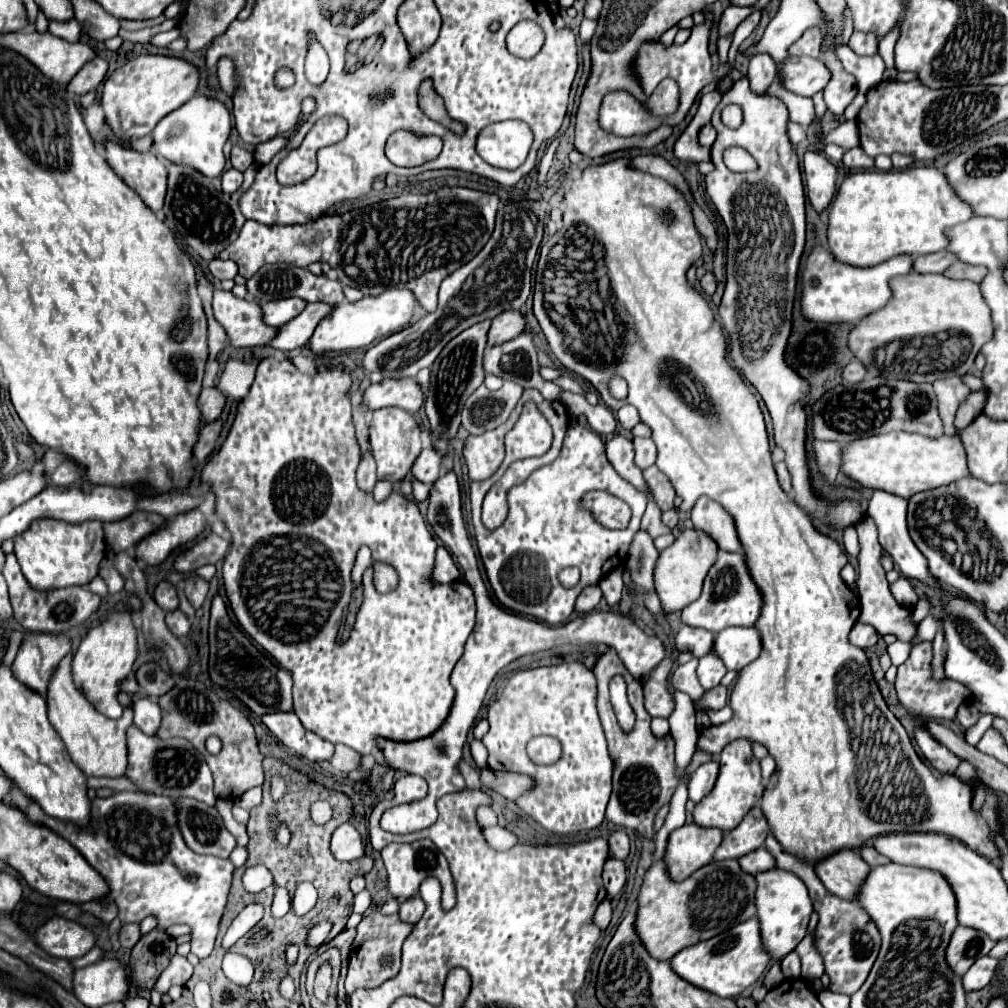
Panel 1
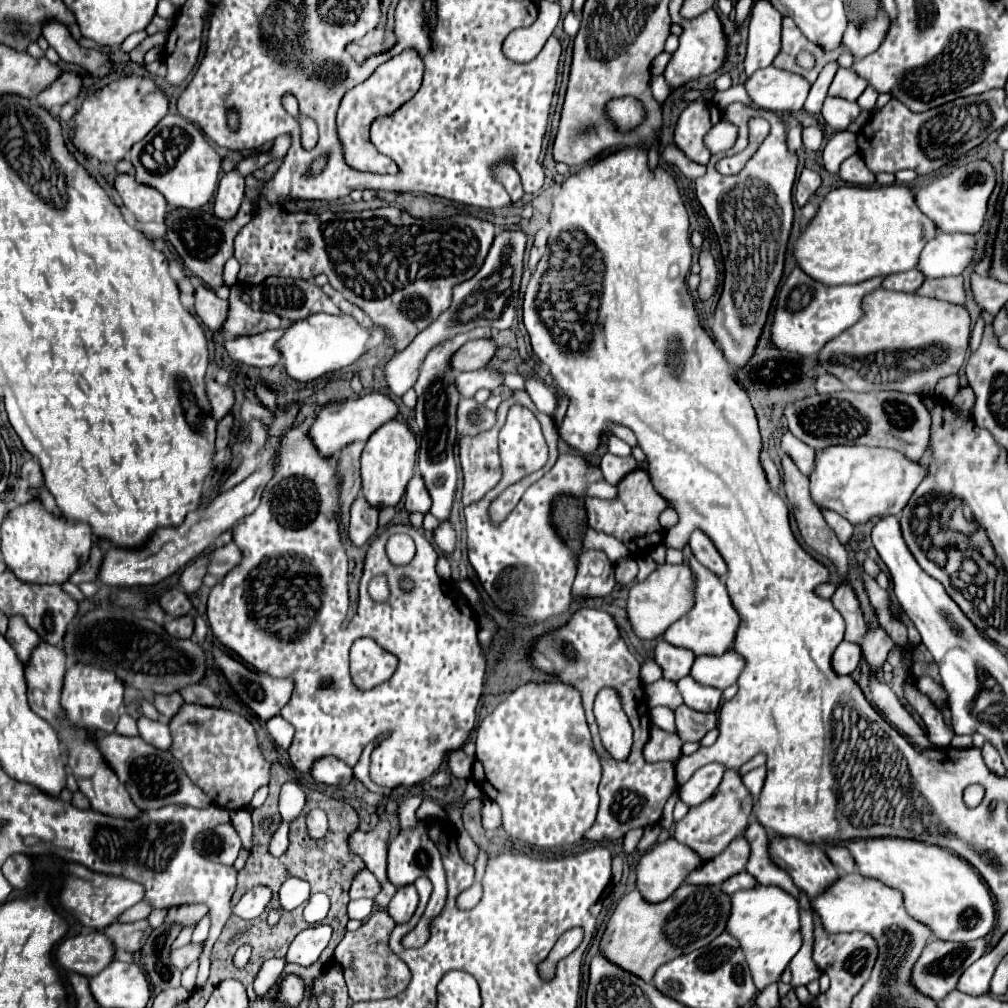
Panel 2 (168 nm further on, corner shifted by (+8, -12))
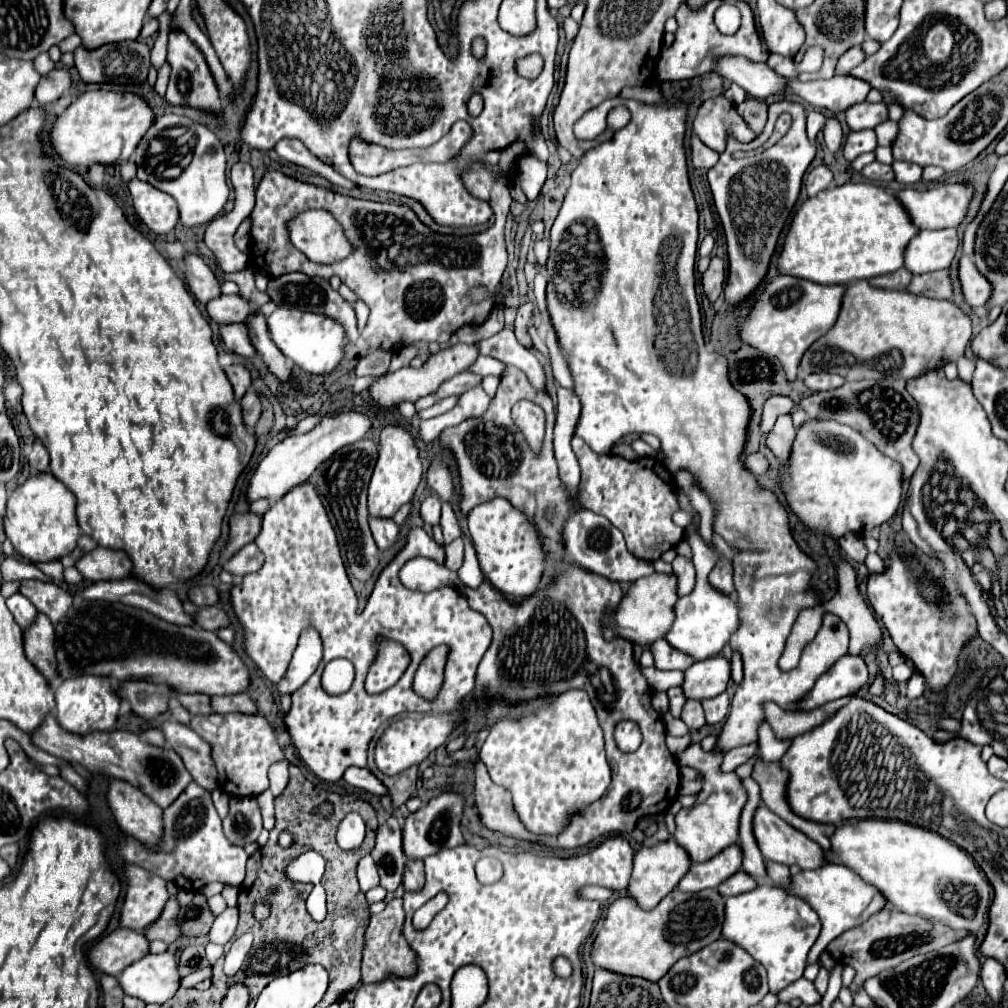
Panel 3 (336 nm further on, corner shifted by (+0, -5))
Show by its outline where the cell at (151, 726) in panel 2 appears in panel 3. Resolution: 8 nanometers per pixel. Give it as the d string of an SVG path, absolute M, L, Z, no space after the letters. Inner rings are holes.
M166 721L162 725L162 731L166 737L166 745L182 757L192 779L208 791L216 789L218 771L212 761L210 745L206 745L206 741L202 741L202 737L198 737L188 725L176 721Z

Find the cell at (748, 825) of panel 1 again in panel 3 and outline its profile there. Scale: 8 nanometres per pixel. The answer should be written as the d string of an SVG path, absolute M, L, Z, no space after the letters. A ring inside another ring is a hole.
M730 845L710 861L690 865L686 877L682 877L682 881L678 883L678 889L686 893L698 893L710 887L714 889L730 875L740 871L740 867L742 867L742 851L738 845Z

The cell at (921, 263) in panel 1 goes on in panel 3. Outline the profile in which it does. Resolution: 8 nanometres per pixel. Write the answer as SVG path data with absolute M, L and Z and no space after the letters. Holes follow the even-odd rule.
M898 269L896 273L888 273L888 275L880 275L880 277L872 277L868 283L880 289L890 289L890 291L906 291L908 283L910 283L912 275L906 269Z

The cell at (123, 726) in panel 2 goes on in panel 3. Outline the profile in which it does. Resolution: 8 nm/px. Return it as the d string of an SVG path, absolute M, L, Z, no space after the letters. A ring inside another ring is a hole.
M146 729L144 733L142 733L142 739L146 741L146 743L152 743L152 745L158 745L158 747L164 747L164 735L158 731L158 729Z

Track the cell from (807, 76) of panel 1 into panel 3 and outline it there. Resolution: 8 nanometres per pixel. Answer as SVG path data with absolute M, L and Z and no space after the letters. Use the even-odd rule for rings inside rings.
M720 55L716 59L714 73L740 85L754 99L778 95L786 85L786 79L776 75L768 63L756 63L738 55Z

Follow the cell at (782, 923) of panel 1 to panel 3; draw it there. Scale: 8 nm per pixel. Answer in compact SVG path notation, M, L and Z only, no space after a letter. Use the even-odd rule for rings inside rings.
M758 885L756 889L730 897L726 901L726 919L722 925L722 939L742 945L756 961L768 971L770 993L780 993L784 987L802 977L806 969L806 959L820 935L822 923L814 909L786 893L786 889L776 885Z

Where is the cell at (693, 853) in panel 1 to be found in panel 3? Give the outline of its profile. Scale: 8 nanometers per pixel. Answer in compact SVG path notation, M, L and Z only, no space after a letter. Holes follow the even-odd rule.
M674 839L658 843L656 847L650 849L644 847L634 855L634 867L628 881L628 897L632 897L644 911L654 909L678 885L678 881L684 877L688 869L690 869L690 857Z

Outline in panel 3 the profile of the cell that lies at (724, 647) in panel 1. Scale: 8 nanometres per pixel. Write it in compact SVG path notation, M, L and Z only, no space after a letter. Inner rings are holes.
M716 655L710 659L694 661L692 667L684 671L682 691L686 699L704 701L724 693L728 681L730 681L730 661Z

